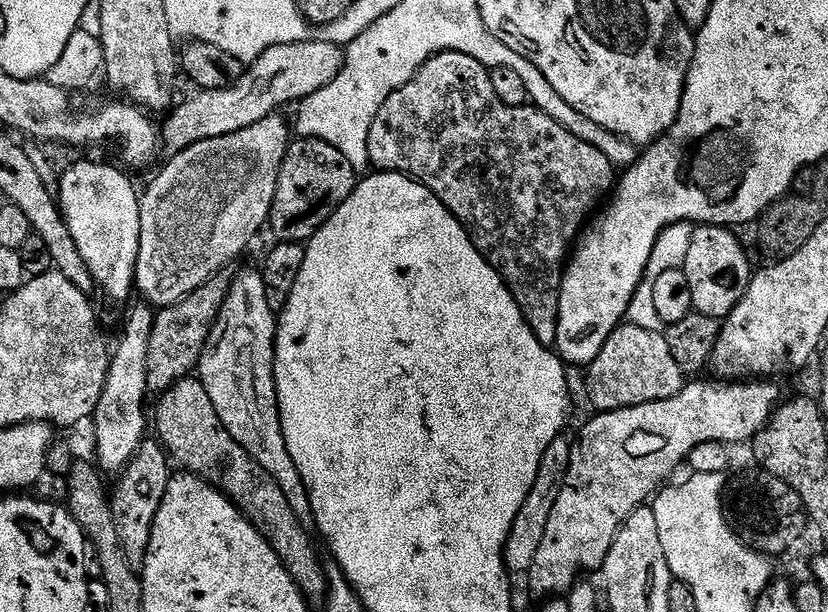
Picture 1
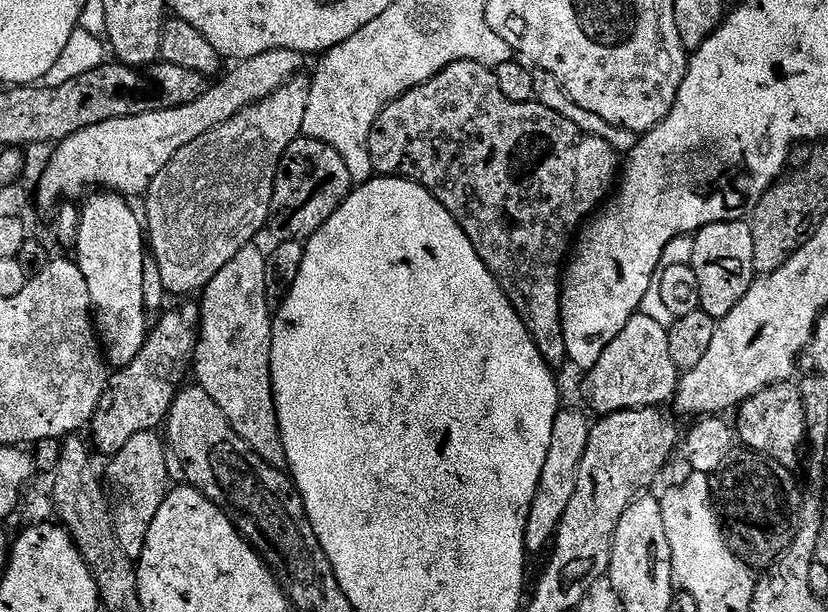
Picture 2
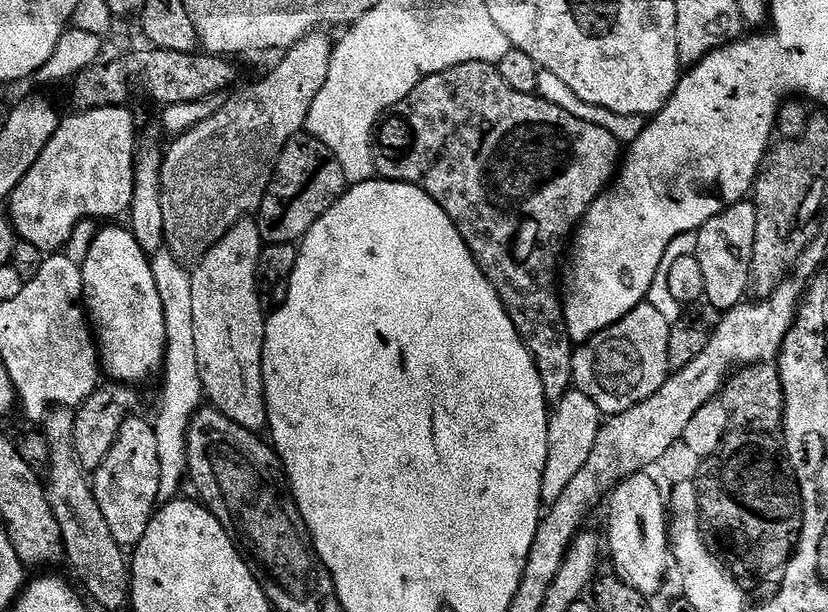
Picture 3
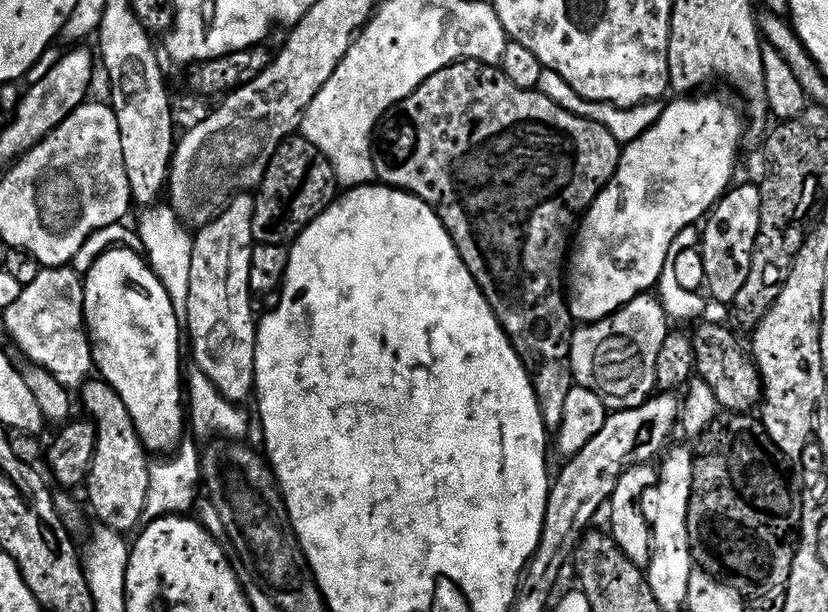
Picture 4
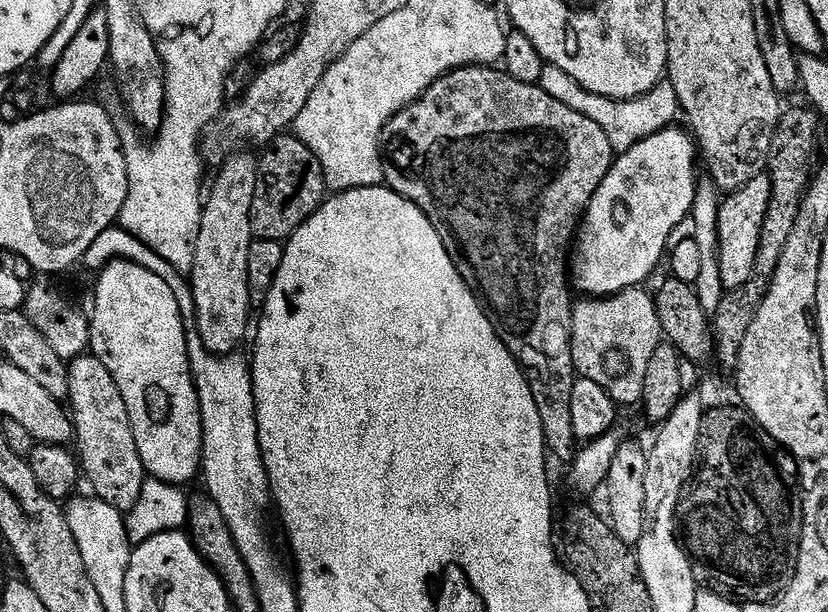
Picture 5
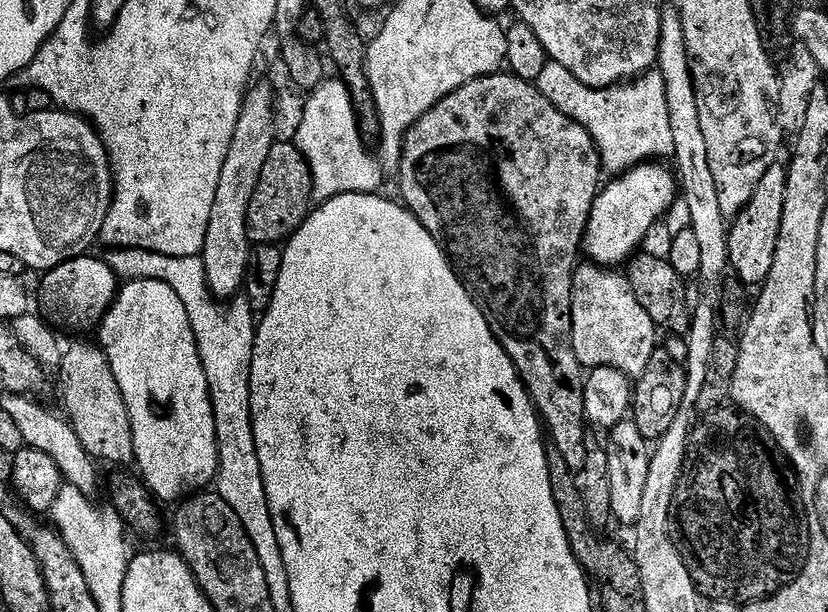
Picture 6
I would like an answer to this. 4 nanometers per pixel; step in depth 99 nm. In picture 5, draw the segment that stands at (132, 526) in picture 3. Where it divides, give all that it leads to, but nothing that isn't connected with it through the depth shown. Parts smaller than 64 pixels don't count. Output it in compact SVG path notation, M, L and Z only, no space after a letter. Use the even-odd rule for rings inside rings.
M85 354L68 364L66 404L71 412L74 448L83 479L86 484L88 480L96 498L127 514L142 494L146 473L130 426L126 402L122 402L122 390L118 390L118 382L110 378L110 370L106 370L96 356Z

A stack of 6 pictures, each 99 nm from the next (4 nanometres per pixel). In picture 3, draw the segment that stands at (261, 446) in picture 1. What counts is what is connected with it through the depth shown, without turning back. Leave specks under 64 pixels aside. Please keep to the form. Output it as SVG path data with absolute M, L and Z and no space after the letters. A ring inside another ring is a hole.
M255 219L239 220L213 248L203 253L201 264L191 273L194 347L204 396L230 423L253 434L263 433L268 426L264 397L266 316L260 313L261 289L256 275L261 247L260 228Z

